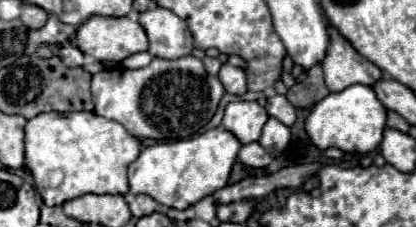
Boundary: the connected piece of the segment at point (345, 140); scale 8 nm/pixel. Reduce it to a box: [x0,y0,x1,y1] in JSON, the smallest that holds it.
[305,85,387,153]

